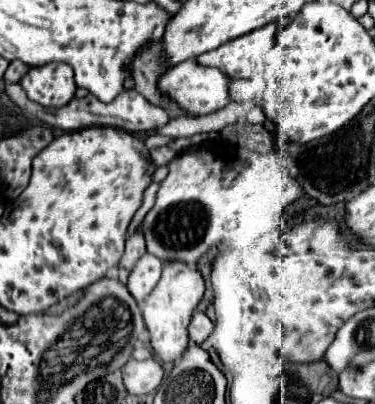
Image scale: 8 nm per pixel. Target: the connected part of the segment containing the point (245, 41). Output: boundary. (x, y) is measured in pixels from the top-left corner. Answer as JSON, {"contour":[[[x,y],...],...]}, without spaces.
{"contour":[[[283,18],[277,22],[271,22],[259,30],[253,30],[245,36],[239,36],[235,40],[225,42],[217,50],[205,52],[197,58],[201,66],[213,66],[225,72],[231,80],[235,78],[253,78],[259,64],[263,66],[263,56],[267,50],[271,50],[271,42],[275,40],[277,30],[283,24],[289,24],[291,18]]]}

